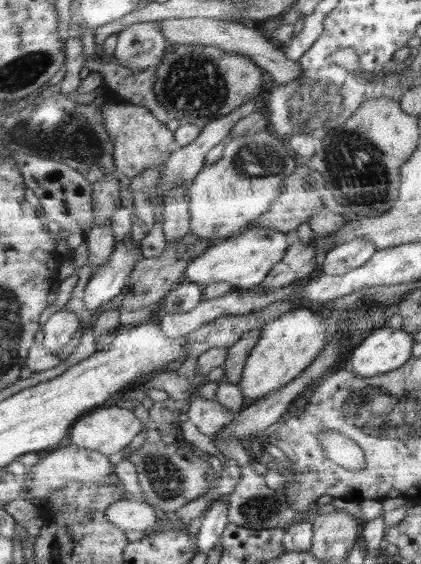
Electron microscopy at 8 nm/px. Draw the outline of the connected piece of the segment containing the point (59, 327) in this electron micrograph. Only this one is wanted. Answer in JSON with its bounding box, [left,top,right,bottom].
[43,310,81,355]

